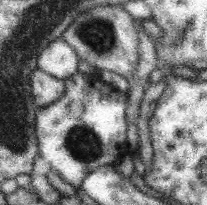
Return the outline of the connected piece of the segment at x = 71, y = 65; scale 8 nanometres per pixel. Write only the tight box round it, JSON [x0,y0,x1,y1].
[37,38,78,81]

